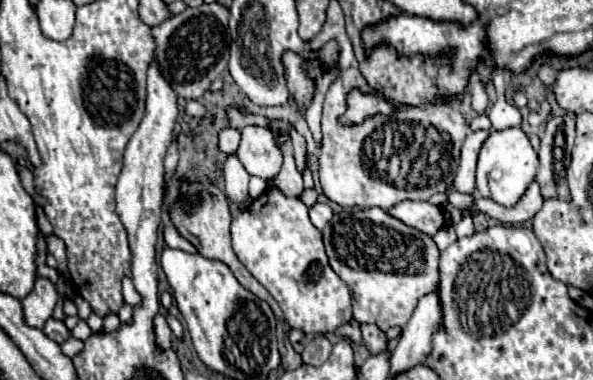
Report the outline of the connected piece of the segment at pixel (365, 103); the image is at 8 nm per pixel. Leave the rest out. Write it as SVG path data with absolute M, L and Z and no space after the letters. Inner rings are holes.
M352 88L346 96L346 112L338 118L340 126L362 124L372 116L392 116L396 112L396 104L388 100L382 90L374 90L370 94L362 94L358 88Z

